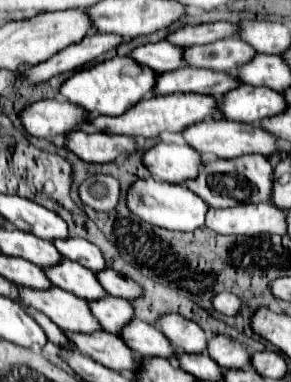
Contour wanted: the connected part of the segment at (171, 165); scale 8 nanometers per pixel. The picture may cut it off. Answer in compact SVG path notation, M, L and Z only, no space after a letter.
M160 141L156 147L144 153L142 161L154 179L184 185L188 179L196 179L196 173L200 173L202 155L190 145L172 145Z

